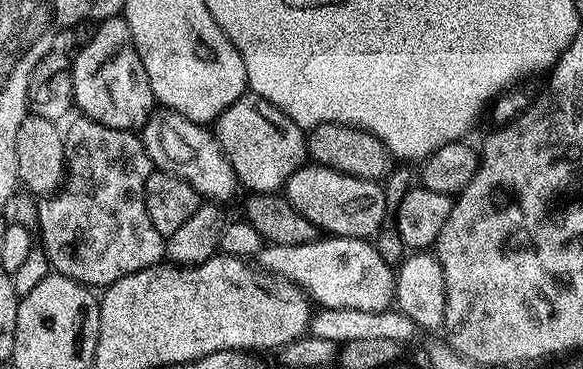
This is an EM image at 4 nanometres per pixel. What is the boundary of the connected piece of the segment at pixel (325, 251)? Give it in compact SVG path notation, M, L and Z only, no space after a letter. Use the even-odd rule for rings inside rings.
M327 235L304 245L268 244L258 253L257 261L268 269L268 274L276 273L279 279L298 287L324 309L353 307L357 311L385 311L395 305L395 273L381 259L374 244L361 237Z

